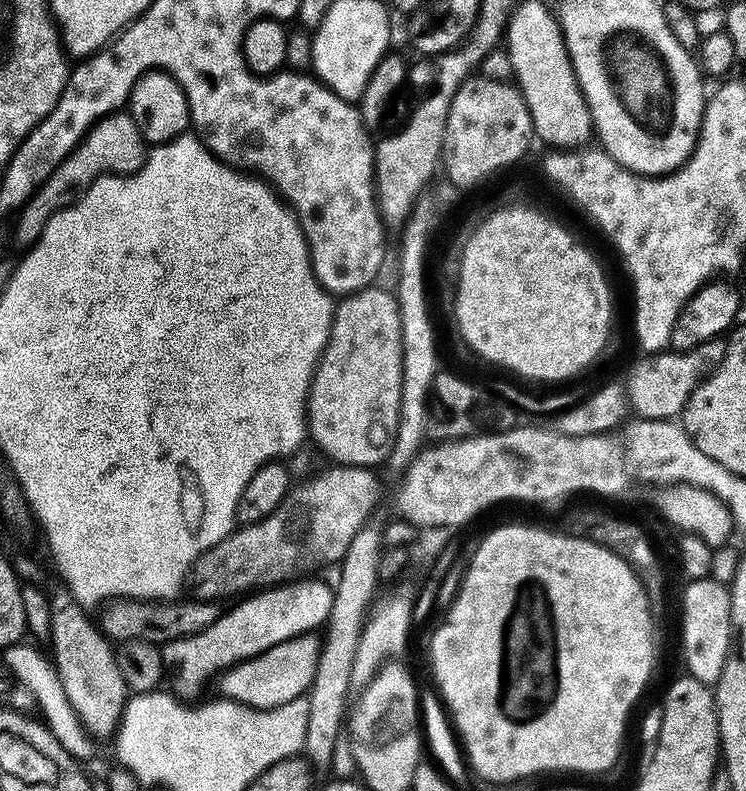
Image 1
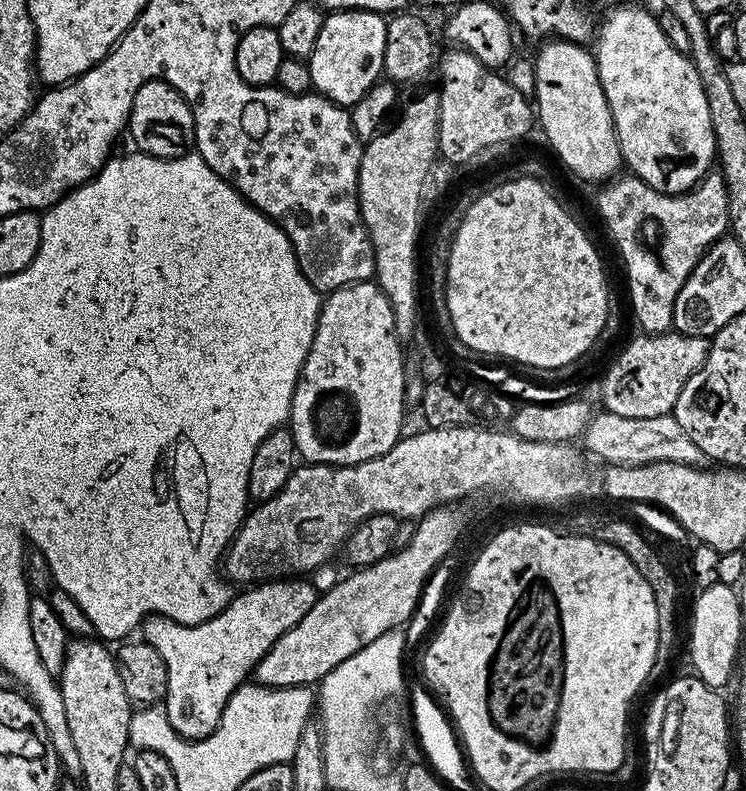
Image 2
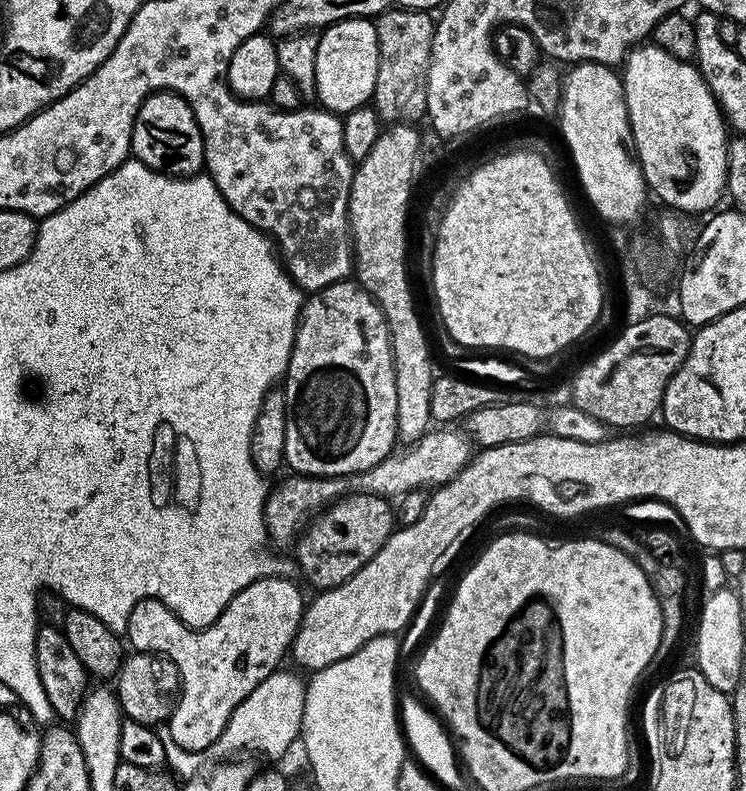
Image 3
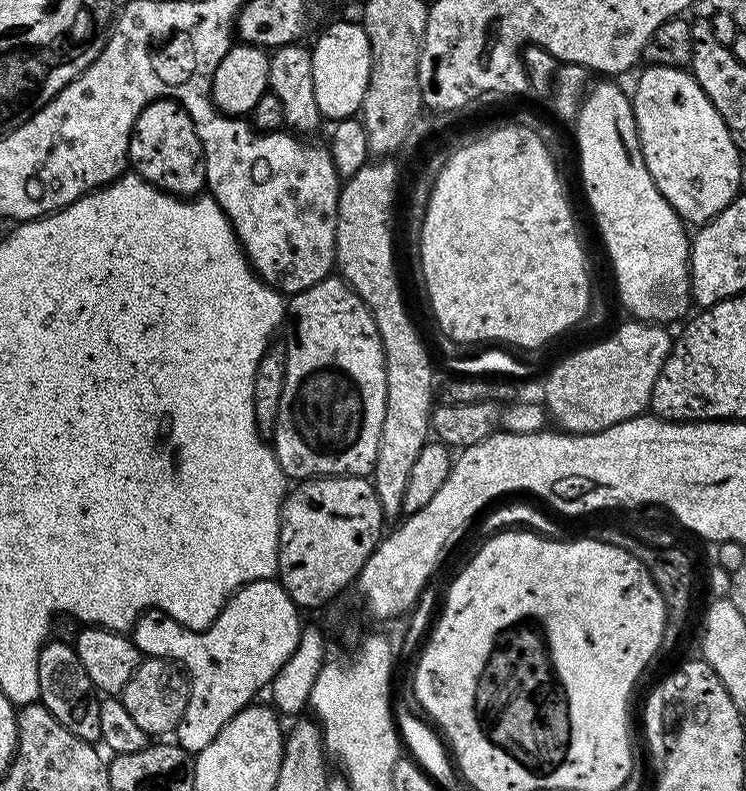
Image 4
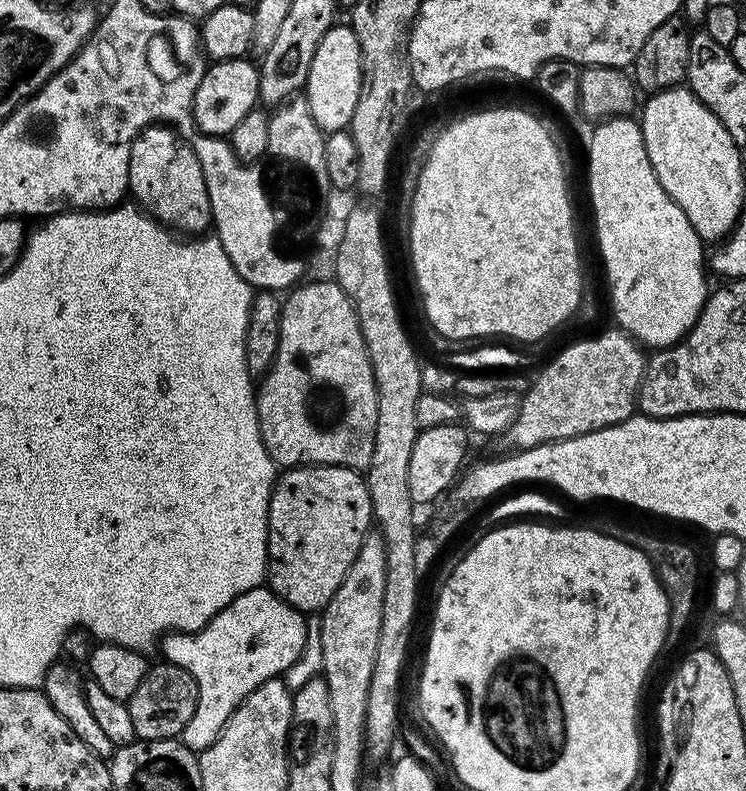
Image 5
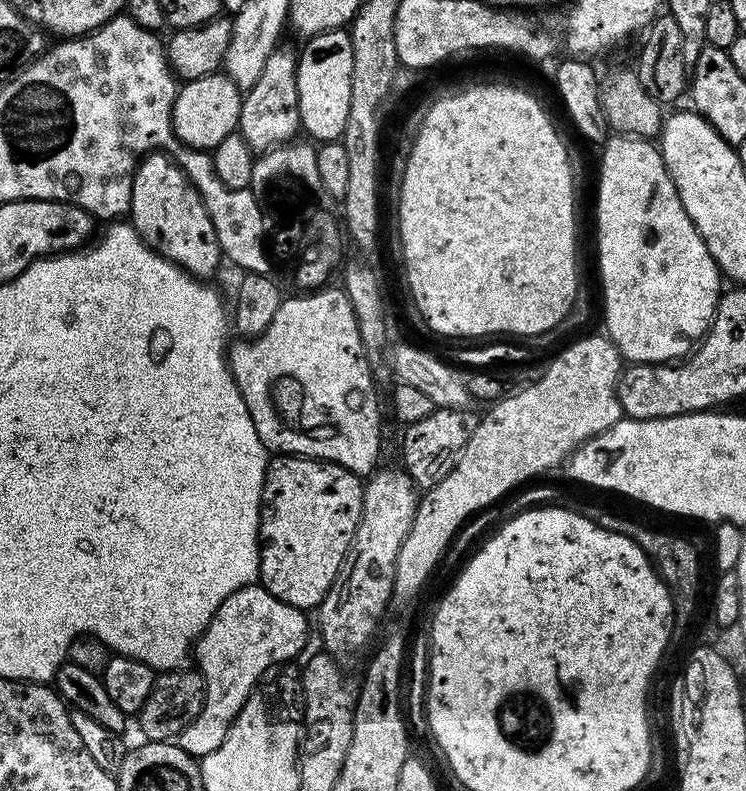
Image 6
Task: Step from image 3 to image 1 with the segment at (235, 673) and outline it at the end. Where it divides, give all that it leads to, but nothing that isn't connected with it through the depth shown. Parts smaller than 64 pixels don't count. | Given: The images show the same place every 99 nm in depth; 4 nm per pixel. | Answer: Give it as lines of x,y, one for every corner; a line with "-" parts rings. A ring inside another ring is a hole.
301,578
253,591
251,594
237,599
235,601
237,604
229,612
228,609
221,611
220,617
210,626
206,626
206,630
163,645
164,666
170,673
170,680
172,676
171,691
180,698
196,696
203,690
204,683
211,676
212,679
219,677
225,668
233,668
235,664
249,660
251,656
262,654
266,650
270,650
270,646
278,646
278,642
286,642
295,636
315,633
327,621
334,591
331,583
323,584
322,581
316,579
320,578

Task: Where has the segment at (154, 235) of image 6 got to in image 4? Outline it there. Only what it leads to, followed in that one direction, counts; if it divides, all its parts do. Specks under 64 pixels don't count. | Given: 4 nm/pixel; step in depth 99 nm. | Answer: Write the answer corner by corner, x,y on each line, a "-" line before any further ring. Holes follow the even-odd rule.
155,100
141,110
130,134
128,162
135,175
141,176
143,180
156,185
162,191
169,192
171,196
195,198
205,191
206,170
204,169
202,142
198,142
198,134
194,130
194,122
190,114
186,114
183,106
177,104
175,100

